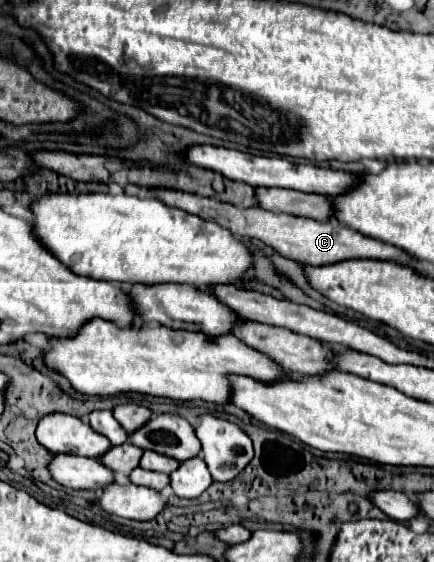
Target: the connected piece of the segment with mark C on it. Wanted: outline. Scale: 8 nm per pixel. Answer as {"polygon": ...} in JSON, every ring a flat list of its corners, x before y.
{"polygon":[[147,189,155,191,155,197,163,201,165,205,179,207,187,213,199,215,201,219,211,219,225,229,229,229,233,235,247,237,247,239,259,239,271,249,275,249,279,255,293,259,293,261,303,261,309,265,327,265,327,263,337,263,345,259,385,259,385,261,397,261,403,265,415,265,415,261,405,255,401,249,387,245,383,241,375,241,371,237,365,237,337,221,311,221,309,217,295,217,289,213,271,213,259,207,251,209,239,209,231,203,221,203,209,197,199,197,193,193,179,193,177,189]]}

